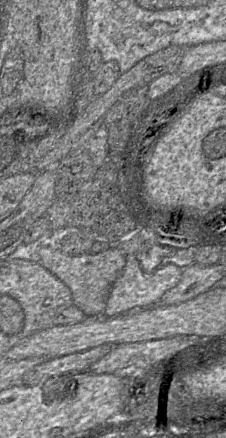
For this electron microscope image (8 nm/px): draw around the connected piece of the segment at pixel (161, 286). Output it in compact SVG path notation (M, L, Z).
M126 255L125 267L111 288L102 316L111 318L132 309L145 309L158 304L162 295L178 284L182 271L183 269L174 264L167 264L153 272L145 272L136 255Z

